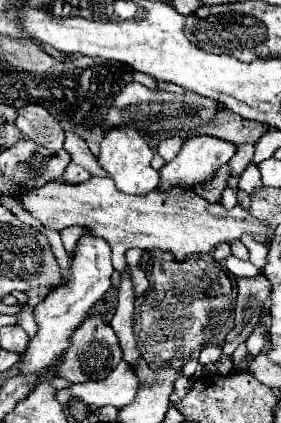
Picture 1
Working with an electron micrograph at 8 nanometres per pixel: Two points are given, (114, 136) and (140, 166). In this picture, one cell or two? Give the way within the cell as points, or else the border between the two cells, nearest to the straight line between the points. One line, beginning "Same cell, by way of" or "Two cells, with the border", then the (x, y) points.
Same cell, by way of (137, 169)

